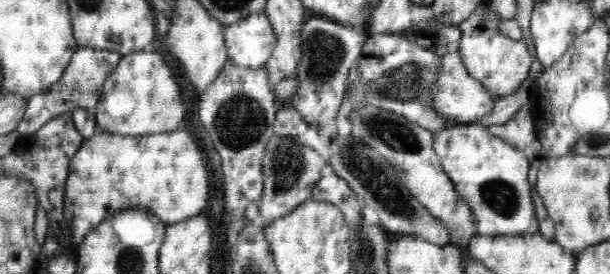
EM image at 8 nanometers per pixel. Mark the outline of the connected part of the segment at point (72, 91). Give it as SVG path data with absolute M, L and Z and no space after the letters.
M78 46L61 79L46 92L29 97L25 115L19 122L16 131L19 135L31 134L35 130L41 129L42 125L45 125L54 117L64 113L71 114L77 108L96 111L99 98L101 97L101 89L103 89L104 83L121 61L121 58L122 55L117 52Z

